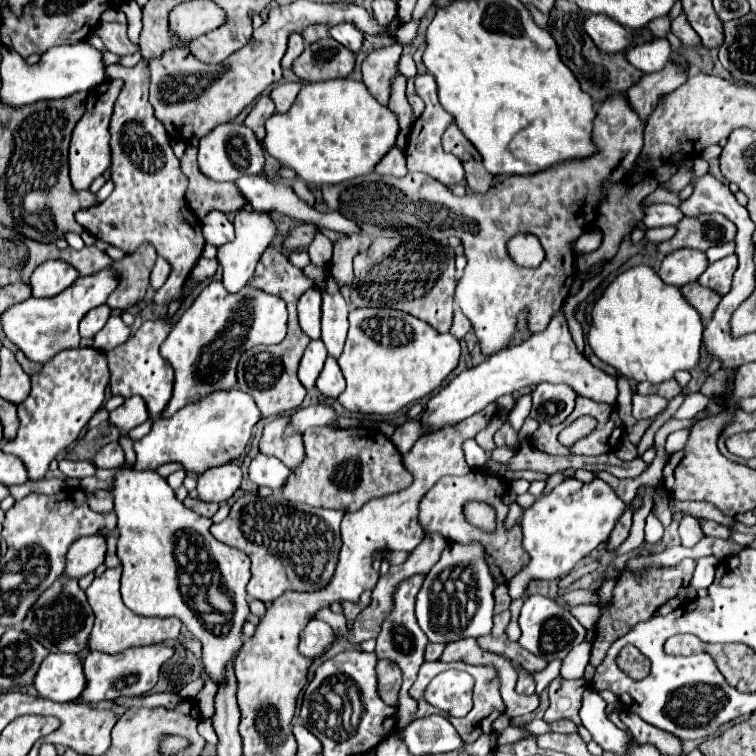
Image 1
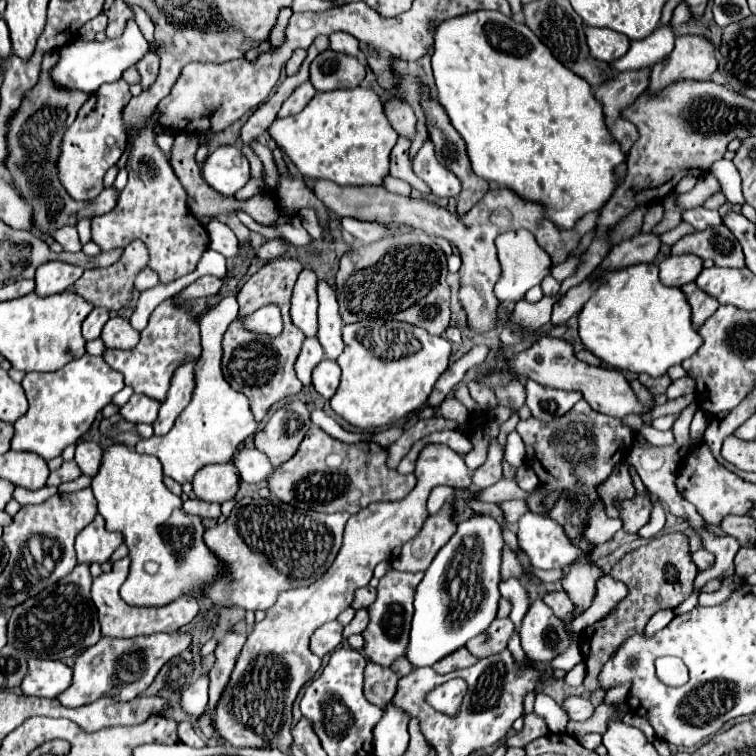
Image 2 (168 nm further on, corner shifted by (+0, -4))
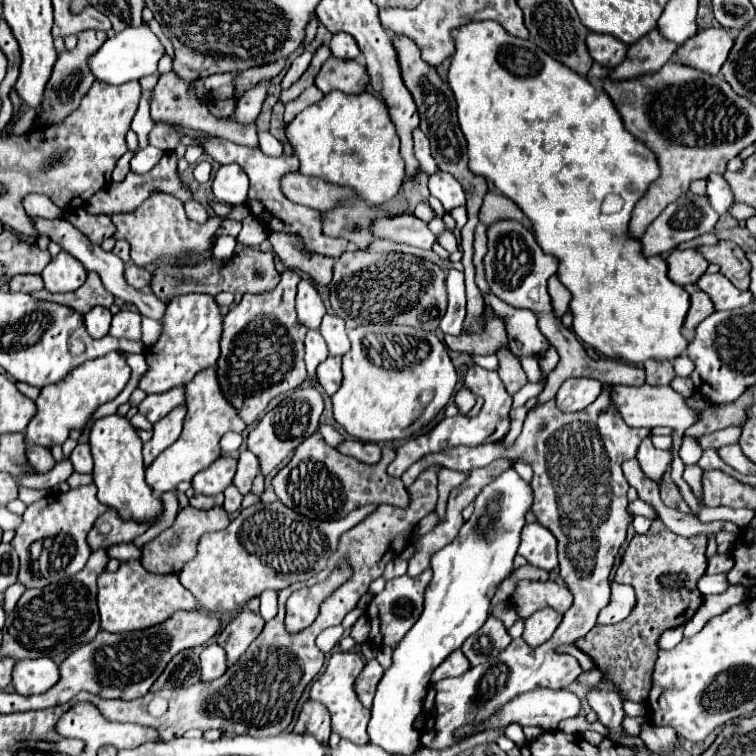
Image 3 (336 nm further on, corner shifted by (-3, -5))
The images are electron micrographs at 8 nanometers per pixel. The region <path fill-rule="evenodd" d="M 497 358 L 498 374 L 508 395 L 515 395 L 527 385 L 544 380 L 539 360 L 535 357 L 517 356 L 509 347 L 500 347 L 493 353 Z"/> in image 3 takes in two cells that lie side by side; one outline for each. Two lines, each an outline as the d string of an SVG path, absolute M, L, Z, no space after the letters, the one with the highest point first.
M500 347L493 354L497 358L497 371L506 392L508 395L515 395L522 387L527 385L527 375L521 368L519 356L514 354L509 347Z
M519 356L519 361L521 363L521 368L526 372L527 382L537 384L537 382L542 382L542 380L544 380L538 359L535 357Z

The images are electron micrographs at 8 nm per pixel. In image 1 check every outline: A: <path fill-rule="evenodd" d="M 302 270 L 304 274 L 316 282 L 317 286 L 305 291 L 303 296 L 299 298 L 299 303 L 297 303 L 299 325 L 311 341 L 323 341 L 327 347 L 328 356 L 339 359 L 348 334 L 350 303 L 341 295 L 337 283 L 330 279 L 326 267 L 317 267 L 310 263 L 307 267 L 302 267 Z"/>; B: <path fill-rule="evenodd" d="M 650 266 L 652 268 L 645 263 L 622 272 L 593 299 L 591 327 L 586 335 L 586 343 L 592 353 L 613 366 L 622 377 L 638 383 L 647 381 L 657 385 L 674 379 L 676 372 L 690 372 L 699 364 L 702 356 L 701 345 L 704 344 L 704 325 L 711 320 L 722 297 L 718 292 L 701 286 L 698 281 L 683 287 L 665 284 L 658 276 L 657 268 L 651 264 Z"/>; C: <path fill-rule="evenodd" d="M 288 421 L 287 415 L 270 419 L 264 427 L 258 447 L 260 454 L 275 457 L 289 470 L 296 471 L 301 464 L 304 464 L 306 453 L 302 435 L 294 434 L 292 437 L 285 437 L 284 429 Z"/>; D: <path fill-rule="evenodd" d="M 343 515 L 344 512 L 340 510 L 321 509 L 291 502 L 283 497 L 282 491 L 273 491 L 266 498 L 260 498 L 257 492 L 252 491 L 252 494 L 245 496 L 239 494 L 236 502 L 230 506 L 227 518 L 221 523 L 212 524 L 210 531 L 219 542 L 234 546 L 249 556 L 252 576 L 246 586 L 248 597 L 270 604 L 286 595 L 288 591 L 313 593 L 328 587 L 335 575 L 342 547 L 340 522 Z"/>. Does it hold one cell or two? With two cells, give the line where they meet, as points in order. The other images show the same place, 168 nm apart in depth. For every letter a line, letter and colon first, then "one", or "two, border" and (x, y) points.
A: two, border (317, 286), (321, 294), (320, 339)
B: two, border (680, 287), (680, 293), (696, 311), (703, 325)
C: one
D: one

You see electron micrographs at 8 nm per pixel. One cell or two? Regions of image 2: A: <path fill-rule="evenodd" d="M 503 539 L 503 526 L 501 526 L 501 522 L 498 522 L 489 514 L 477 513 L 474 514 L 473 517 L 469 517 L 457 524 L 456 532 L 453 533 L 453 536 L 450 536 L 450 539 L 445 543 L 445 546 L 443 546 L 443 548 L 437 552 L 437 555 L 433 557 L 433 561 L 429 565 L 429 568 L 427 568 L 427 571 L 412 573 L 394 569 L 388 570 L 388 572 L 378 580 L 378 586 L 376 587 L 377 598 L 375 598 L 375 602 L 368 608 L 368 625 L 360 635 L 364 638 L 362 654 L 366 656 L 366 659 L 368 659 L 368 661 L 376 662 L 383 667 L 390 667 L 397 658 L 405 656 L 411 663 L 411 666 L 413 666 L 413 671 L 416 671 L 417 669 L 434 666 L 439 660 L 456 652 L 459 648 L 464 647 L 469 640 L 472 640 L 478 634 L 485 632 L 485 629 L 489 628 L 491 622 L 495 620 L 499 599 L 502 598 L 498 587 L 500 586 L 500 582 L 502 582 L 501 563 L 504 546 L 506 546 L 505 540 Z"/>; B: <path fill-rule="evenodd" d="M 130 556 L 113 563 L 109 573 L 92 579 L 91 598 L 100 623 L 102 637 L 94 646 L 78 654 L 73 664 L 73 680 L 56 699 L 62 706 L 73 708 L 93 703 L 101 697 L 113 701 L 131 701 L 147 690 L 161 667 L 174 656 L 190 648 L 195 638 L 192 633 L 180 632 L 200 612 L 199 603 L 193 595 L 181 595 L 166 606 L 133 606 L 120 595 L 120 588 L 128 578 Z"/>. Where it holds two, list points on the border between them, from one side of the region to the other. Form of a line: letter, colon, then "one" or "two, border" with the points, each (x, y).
A: two, border (424, 571), (420, 582), (414, 590), (413, 615), (404, 655)
B: two, border (178, 631), (161, 631), (136, 635), (134, 637), (102, 636)

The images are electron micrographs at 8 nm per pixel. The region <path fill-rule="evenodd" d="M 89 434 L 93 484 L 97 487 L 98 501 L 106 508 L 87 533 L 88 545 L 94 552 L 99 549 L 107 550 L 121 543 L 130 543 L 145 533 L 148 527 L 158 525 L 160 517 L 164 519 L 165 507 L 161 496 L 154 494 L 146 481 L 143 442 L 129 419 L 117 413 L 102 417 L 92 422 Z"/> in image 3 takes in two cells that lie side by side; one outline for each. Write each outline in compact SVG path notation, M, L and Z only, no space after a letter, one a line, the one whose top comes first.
M108 415L92 422L89 433L89 445L93 457L93 484L97 487L97 499L105 505L105 508L118 512L123 521L137 521L147 527L160 523L160 517L164 519L164 502L161 496L154 494L152 487L146 481L145 472L147 466L143 460L143 442L138 436L137 429L131 425L125 416Z
M107 508L91 526L90 532L87 533L87 542L92 552L99 549L107 550L113 545L130 543L145 533L147 528L145 524L137 521L123 521L118 512Z

